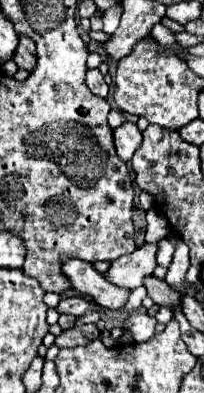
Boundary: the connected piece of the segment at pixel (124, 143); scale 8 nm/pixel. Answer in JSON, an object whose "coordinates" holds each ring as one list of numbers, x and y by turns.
{"coordinates":[[126,121,124,125,114,129,114,145,122,161,130,161,134,151,140,147,140,143,142,143,142,133,134,123]]}

